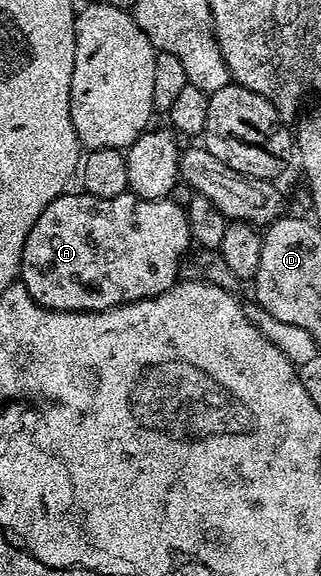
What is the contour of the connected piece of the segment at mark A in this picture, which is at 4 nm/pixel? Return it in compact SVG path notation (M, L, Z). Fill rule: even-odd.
M83 192L71 193L60 194L49 208L45 208L45 212L41 212L41 216L37 216L37 224L33 224L21 252L21 285L27 289L29 296L33 296L33 300L37 300L37 304L50 310L108 310L126 302L152 298L176 285L179 264L193 246L190 222L182 205L178 206L171 198L145 200L130 192L115 199L98 198ZM111 226L115 229L116 240L127 245L127 255L116 260L115 270L111 270L111 262L105 255L91 255L91 245L101 245Z

